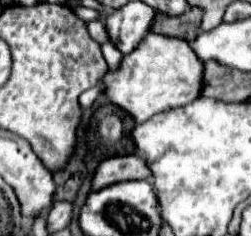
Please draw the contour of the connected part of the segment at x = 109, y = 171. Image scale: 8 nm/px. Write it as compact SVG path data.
M135 155L109 157L95 167L95 175L93 175L93 181L91 181L91 191L99 191L107 185L119 183L119 181L129 181L129 179L151 181L151 173L145 167L145 161L135 157Z

